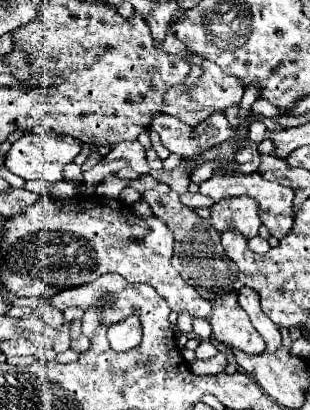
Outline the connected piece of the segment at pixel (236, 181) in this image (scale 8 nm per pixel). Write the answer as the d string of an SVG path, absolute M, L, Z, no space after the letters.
M252 172L252 174L214 174L210 180L200 184L200 194L212 198L214 202L220 202L224 198L234 198L234 196L250 196L260 204L260 220L262 224L270 230L270 234L274 238L284 238L294 220L292 220L292 200L294 200L294 192L290 192L290 188L284 188L278 182L268 182L266 178L260 176L260 172Z

